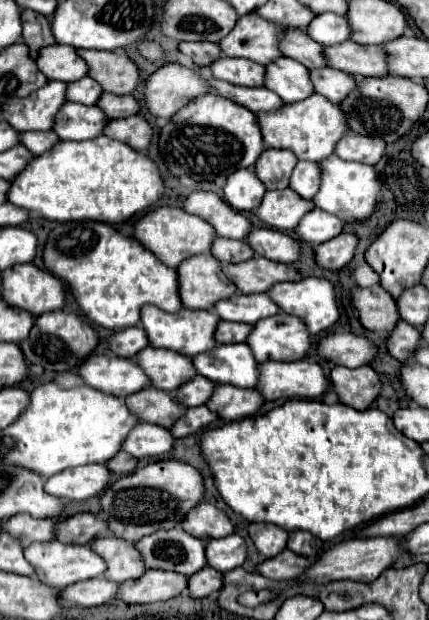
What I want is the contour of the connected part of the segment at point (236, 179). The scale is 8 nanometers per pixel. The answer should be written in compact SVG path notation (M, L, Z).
M238 169L228 175L224 185L224 199L236 211L250 211L260 205L266 187L258 181L258 177L250 169Z

